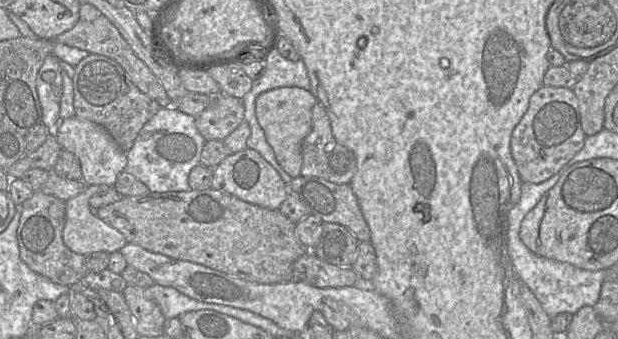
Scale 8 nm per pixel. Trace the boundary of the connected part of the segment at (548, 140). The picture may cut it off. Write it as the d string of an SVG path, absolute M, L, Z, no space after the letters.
M540 87L531 95L529 106L510 139L511 155L522 182L540 183L557 174L581 150L585 138L578 99L572 88Z

